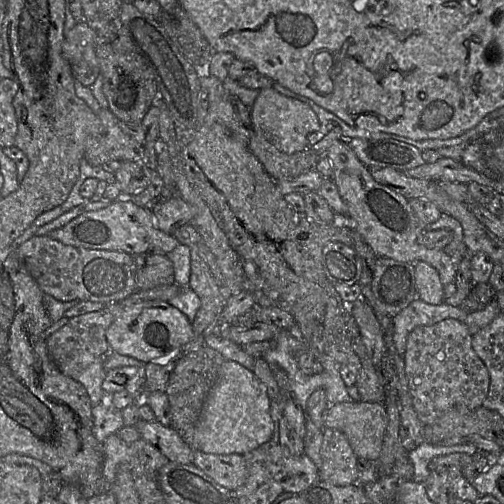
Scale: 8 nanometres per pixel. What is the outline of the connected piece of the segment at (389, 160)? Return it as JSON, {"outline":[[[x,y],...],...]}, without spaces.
{"outline":[[[352,138],[348,142],[359,160],[367,167],[392,168],[406,172],[441,158],[438,150],[420,150],[396,139]]]}

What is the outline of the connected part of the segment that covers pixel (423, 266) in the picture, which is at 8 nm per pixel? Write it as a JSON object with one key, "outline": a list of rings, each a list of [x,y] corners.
{"outline":[[[426,262],[414,263],[415,283],[418,300],[431,305],[440,305],[444,302],[444,285],[438,271]]]}

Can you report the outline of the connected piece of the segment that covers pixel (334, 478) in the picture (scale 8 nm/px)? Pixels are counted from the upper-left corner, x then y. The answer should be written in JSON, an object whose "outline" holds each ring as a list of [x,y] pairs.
{"outline":[[[328,427],[323,429],[321,457],[319,480],[341,487],[358,482],[358,457],[344,433]]]}

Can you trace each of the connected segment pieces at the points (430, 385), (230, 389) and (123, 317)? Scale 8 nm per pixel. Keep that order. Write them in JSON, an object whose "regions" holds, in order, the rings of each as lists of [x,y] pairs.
{"regions":[[[[444,319],[434,325],[414,328],[408,335],[403,357],[413,408],[424,426],[435,423],[450,410],[474,410],[482,406],[489,390],[490,377],[486,366],[472,347],[472,335],[463,322]]],[[[225,360],[192,429],[192,449],[207,454],[244,455],[270,441],[273,427],[266,386],[252,370],[235,361]]],[[[151,300],[132,305],[116,302],[106,304],[105,307],[114,316],[106,331],[110,350],[135,358],[144,364],[160,363],[168,359],[193,337],[193,328],[187,316],[168,302]]]]}

